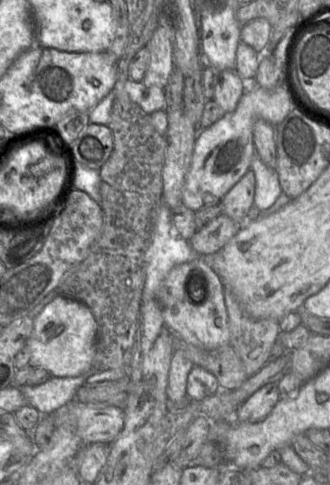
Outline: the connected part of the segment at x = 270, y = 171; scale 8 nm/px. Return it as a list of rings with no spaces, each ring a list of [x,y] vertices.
[[[255,155],[252,159],[250,170],[255,176],[254,205],[264,211],[270,208],[282,193],[278,174],[274,168],[267,166]]]

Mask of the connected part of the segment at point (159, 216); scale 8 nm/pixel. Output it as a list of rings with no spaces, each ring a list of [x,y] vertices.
[[[161,201],[155,209],[150,244],[145,253],[145,285],[142,302],[149,301],[176,266],[199,259],[188,240],[183,239],[171,219],[171,210]]]

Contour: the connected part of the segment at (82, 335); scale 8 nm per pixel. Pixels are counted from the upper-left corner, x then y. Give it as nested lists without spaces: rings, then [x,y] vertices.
[[[58,295],[33,319],[33,332],[27,342],[30,365],[46,369],[52,377],[77,377],[92,370],[95,355],[97,323],[83,303]]]

